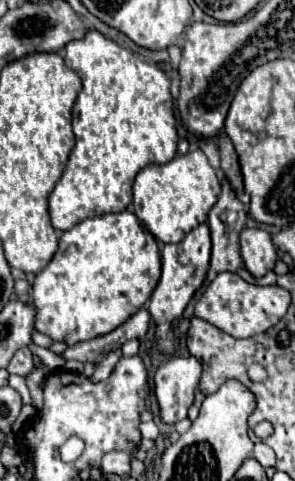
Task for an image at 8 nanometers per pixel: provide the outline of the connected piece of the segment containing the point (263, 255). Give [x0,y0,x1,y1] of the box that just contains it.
[241,227,277,277]

